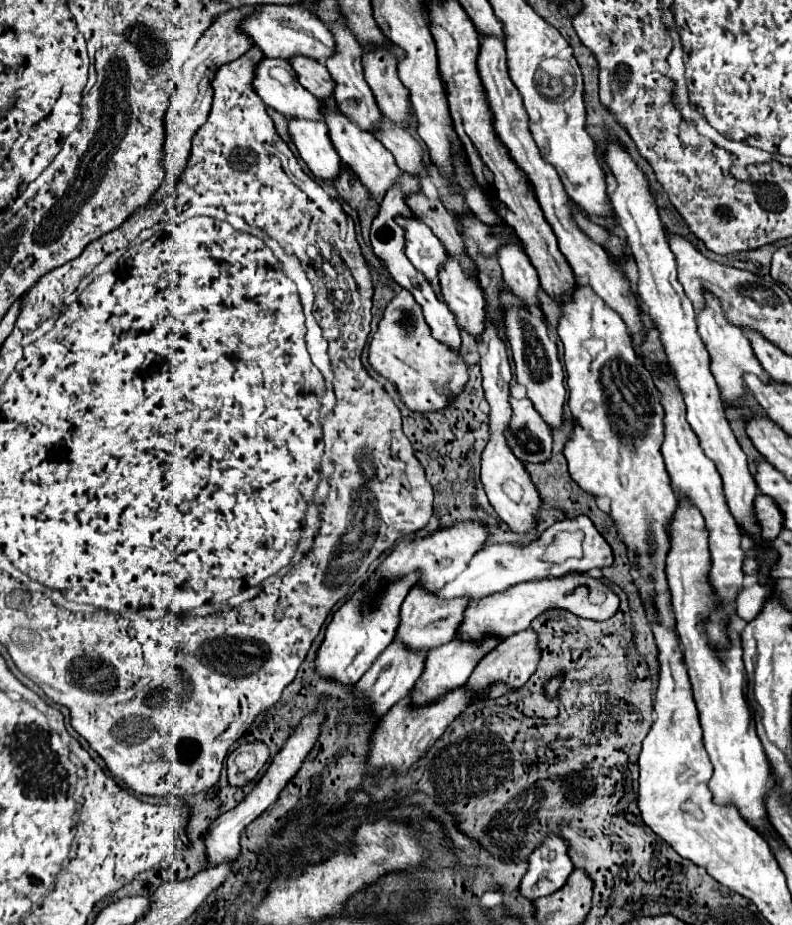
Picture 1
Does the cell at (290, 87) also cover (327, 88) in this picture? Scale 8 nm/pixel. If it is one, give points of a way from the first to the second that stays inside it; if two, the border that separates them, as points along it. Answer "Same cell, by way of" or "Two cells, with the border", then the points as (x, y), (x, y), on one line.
Two cells, with the border (288, 60), (289, 65), (291, 65), (297, 76), (297, 81), (309, 93), (312, 93), (320, 100)

